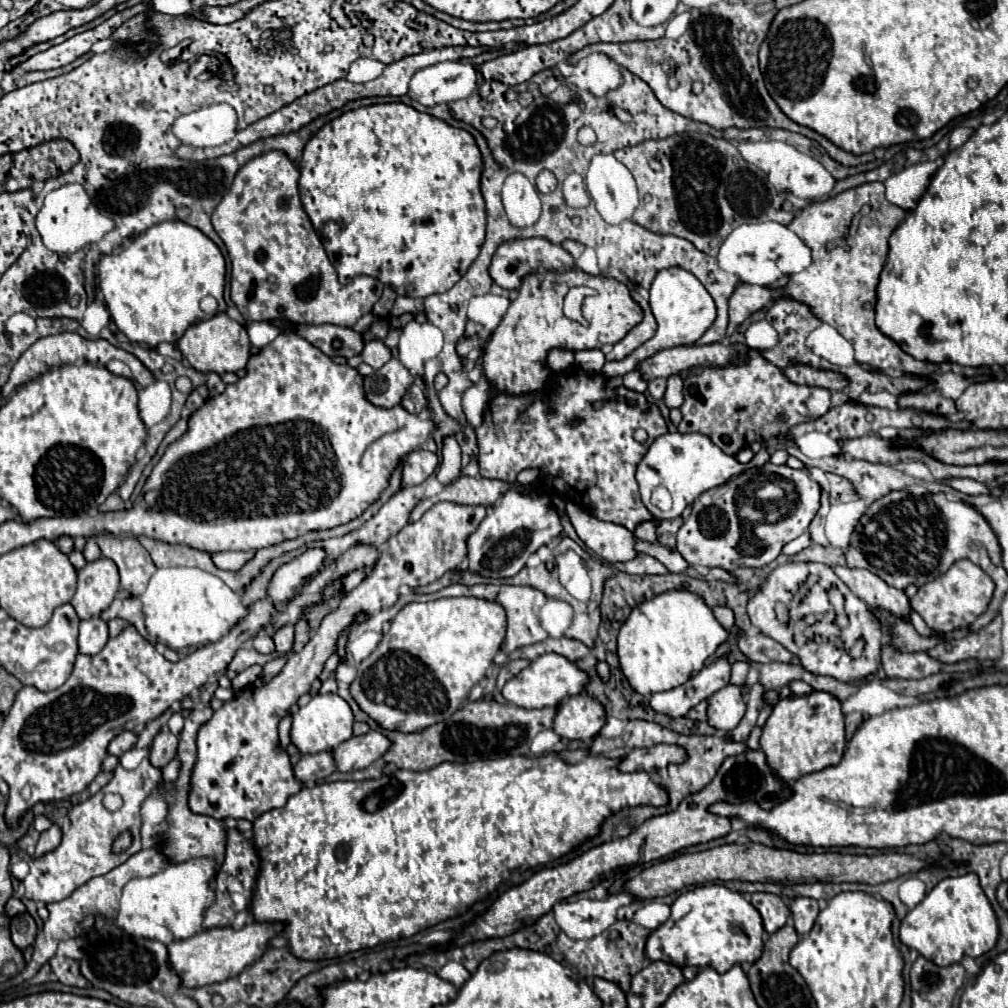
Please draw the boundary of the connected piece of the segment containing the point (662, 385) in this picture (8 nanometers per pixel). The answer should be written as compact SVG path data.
M652 379L648 383L648 393L654 397L654 399L662 399L664 393L666 393L666 379Z

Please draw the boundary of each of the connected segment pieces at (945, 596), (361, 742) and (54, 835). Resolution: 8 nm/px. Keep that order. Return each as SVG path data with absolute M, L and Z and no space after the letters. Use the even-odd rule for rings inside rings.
M962 559L962 561L956 561L938 579L922 585L910 603L912 603L912 609L926 621L930 629L948 633L958 627L970 625L978 615L982 615L992 599L992 593L994 593L992 579L978 565Z
M370 731L360 737L350 737L346 743L340 743L334 749L334 759L338 763L338 771L358 771L380 759L392 741L380 731Z
M52 825L48 831L44 831L44 833L40 835L40 841L38 841L38 845L36 845L36 857L52 851L52 849L58 847L58 845L60 845L60 827L58 827L58 825Z

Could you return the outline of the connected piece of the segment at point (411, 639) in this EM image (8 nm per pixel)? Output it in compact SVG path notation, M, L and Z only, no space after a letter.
M448 597L428 603L408 603L390 623L378 647L358 665L358 675L350 693L372 719L384 729L420 731L422 727L446 721L470 689L486 675L506 635L506 613L500 603L478 597Z

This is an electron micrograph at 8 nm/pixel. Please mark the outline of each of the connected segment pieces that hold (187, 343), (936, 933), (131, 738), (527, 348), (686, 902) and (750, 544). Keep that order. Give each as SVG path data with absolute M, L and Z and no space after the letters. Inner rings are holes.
M216 313L210 319L190 325L188 331L182 335L182 339L178 341L178 349L182 351L182 355L188 359L188 363L194 369L202 373L216 371L218 375L222 375L226 371L238 371L246 367L248 357L252 353L252 343L242 323L230 319L226 313Z
M974 873L942 879L912 911L908 911L900 925L900 941L936 965L958 963L964 955L980 957L996 945L996 939L998 921Z
M122 731L120 735L116 735L116 737L110 741L108 753L120 757L122 753L126 753L128 749L132 749L132 747L136 745L136 739L138 739L138 737L136 737L132 731Z
M568 269L564 273L546 271L530 273L522 279L518 297L510 303L506 315L502 317L496 331L490 335L484 349L484 377L490 391L506 395L532 395L540 393L548 385L548 365L546 355L550 349L600 349L602 345L618 343L626 333L642 321L642 307L630 297L624 283L606 275L588 275L580 269ZM586 285L596 289L592 295L592 319L588 327L570 321L562 313L562 301L568 289Z
M700 885L676 897L676 901L672 903L672 915L666 923L662 923L658 929L650 933L644 953L650 961L666 961L676 967L712 967L718 973L726 973L732 965L744 961L754 963L762 955L762 935L762 917L750 901L746 901L740 893L726 889L724 885Z
M766 463L758 469L748 469L724 485L718 485L710 491L704 491L692 505L688 521L678 529L678 551L690 565L720 567L734 571L738 567L764 567L772 563L786 543L800 537L820 509L822 487L810 479L806 469L790 469L788 465Z

